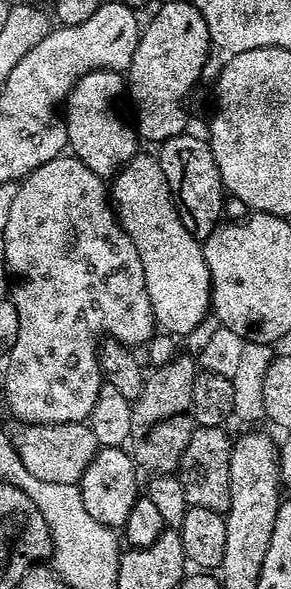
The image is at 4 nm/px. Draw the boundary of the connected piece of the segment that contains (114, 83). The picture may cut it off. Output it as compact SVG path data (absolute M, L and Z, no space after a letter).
M105 68L104 70L96 70L95 72L84 74L84 78L80 78L76 82L76 86L64 101L64 109L66 108L66 117L64 117L64 123L66 125L66 143L69 151L73 153L73 155L77 156L80 162L84 162L84 166L88 166L88 170L92 170L97 176L101 176L103 178L113 178L117 176L118 173L126 167L126 164L129 162L129 160L131 160L133 156L139 155L140 152L140 148L138 148L138 144L140 145L140 137L136 131L135 125L131 123L131 121L130 124L128 121L126 121L126 108L124 105L122 105L122 96L124 100L124 93L127 91L127 88L128 84L124 79L123 73L111 72L109 68Z

